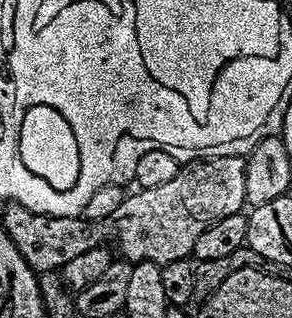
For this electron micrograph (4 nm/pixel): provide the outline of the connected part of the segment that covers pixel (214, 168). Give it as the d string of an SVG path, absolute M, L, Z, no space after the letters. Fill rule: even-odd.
M210 157L208 159L197 159L191 163L185 163L174 178L170 178L170 182L166 182L163 186L150 186L149 188L140 188L136 193L125 195L122 206L118 206L118 210L114 210L110 227L116 231L116 244L120 247L119 255L129 262L139 262L149 260L161 266L174 262L175 260L183 260L192 256L194 250L194 242L198 242L198 237L202 235L202 230L206 230L210 226L214 226L216 220L226 218L230 214L241 211L246 204L246 166L244 165L245 157Z

